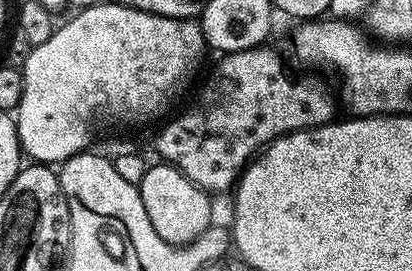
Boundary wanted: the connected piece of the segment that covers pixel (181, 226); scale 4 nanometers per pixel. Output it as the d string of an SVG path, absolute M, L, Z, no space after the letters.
M160 161L159 166L148 165L145 180L139 185L141 204L145 204L145 212L153 223L153 228L163 240L174 246L184 246L195 242L213 225L211 218L212 195L201 189L189 176L170 162Z

